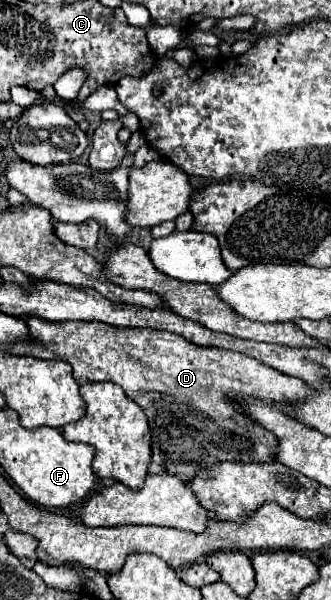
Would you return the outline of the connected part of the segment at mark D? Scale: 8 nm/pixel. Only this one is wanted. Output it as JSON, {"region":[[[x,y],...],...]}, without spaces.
{"region":[[[36,316],[22,318],[28,322],[30,334],[38,342],[40,358],[70,362],[78,382],[114,382],[144,410],[152,432],[152,460],[182,480],[192,480],[200,472],[222,462],[276,462],[276,436],[272,436],[272,432],[264,432],[258,424],[248,422],[244,408],[236,412],[236,408],[232,408],[232,396],[264,400],[276,406],[300,404],[300,400],[308,400],[308,396],[312,396],[312,388],[308,388],[308,384],[302,384],[302,380],[296,380],[294,376],[284,376],[266,364],[260,364],[256,358],[232,350],[196,346],[172,332],[156,332],[150,328],[112,328],[110,324],[100,322],[48,322]]]}

